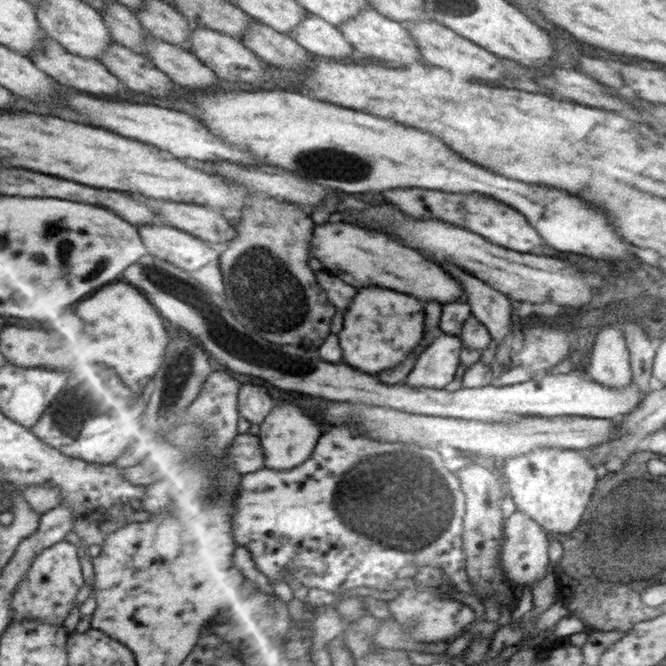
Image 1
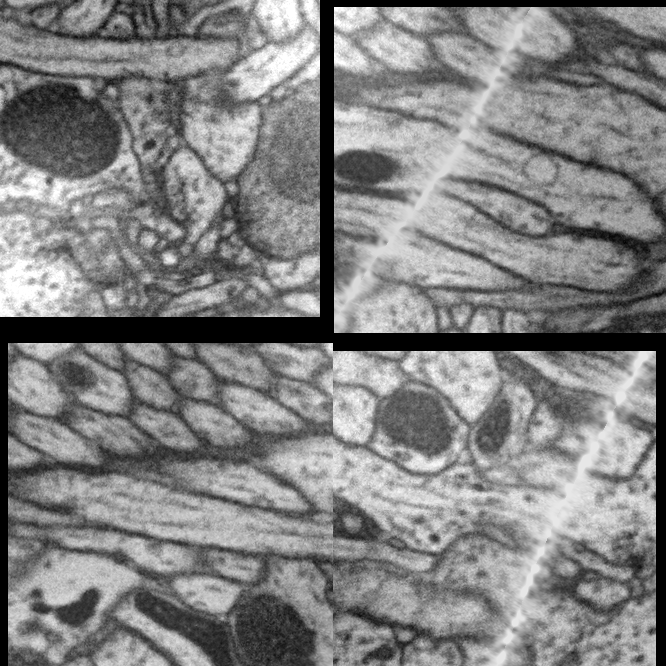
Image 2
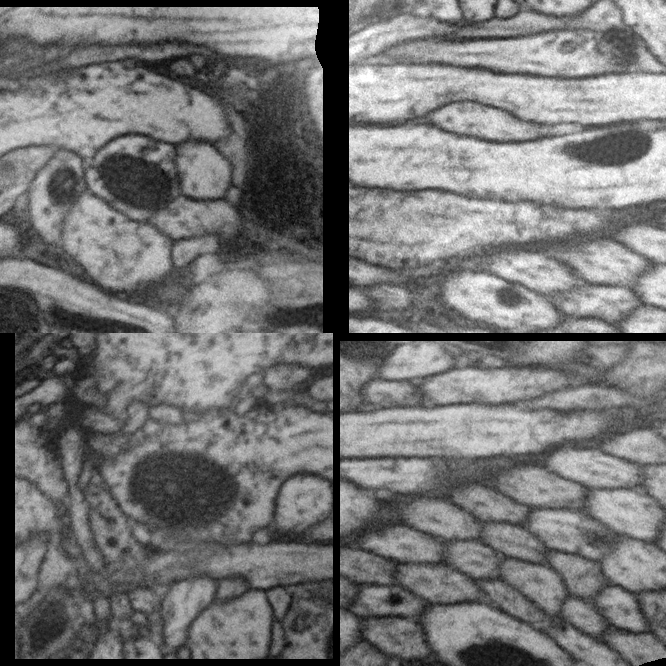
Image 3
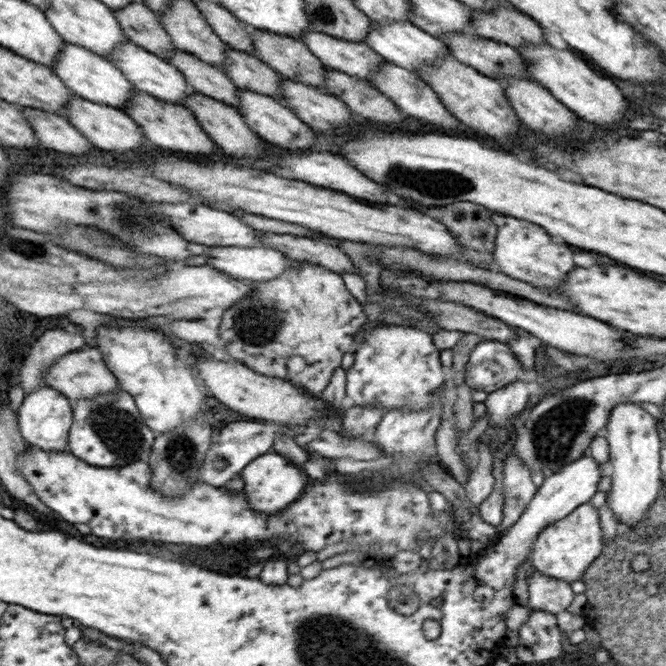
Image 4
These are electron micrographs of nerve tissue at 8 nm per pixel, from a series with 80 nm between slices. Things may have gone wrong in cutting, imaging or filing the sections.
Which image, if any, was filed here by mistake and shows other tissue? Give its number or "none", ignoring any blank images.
none

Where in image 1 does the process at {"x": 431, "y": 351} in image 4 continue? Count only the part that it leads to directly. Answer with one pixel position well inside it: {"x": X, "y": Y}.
{"x": 382, "y": 326}

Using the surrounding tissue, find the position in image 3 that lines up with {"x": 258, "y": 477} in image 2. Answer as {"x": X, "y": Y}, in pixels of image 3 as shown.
{"x": 405, "y": 483}

